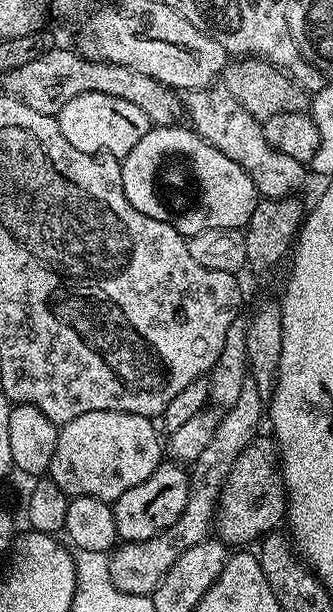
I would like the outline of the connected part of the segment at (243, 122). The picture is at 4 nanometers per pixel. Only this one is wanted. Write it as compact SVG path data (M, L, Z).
M225 86L197 88L188 91L181 100L182 107L187 112L186 123L190 125L202 140L209 142L221 154L233 158L249 178L253 178L255 188L260 197L268 200L282 200L283 197L298 193L298 188L309 177L308 169L297 158L289 158L275 149L265 138L260 121L233 98L233 94Z

